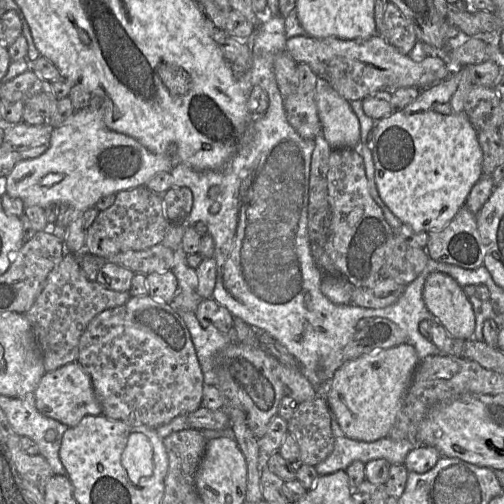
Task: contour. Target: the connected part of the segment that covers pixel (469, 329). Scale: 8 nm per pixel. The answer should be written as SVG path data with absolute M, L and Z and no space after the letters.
M442 272L429 274L423 287L423 300L450 335L463 340L473 337L476 325L473 307L452 277Z

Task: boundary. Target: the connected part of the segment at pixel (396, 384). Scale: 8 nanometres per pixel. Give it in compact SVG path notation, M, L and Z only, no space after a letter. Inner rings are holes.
M402 343L350 360L335 371L328 384L326 403L347 438L374 442L388 436L419 361L414 347Z

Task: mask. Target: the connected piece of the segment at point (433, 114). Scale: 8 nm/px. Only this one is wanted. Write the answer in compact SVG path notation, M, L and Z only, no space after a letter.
M463 66L441 83L421 90L412 103L393 111L378 122L372 153L378 193L402 224L414 232L428 233L443 229L465 206L472 187L483 175L483 154L478 133L464 109L465 99L473 85L469 69Z

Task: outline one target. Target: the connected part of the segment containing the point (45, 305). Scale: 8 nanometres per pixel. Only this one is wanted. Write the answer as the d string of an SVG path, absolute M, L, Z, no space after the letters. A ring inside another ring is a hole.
M67 252L49 273L32 307L25 313L40 347L46 372L77 361L79 340L89 322L106 309L123 305L130 292L114 291L86 278L76 256Z

